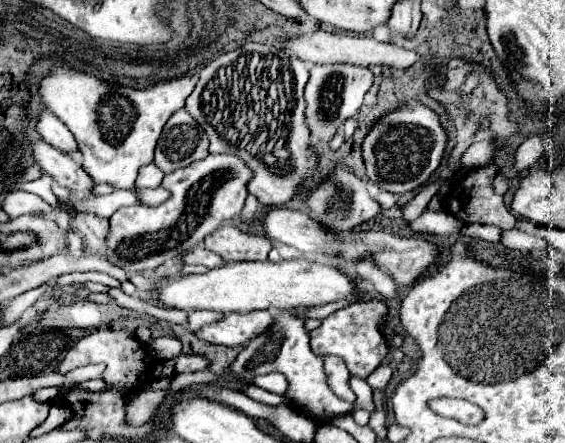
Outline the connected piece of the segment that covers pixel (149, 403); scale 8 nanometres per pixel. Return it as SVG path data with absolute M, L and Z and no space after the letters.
M137 391L135 395L129 397L125 405L125 415L127 423L133 427L139 427L151 419L151 415L157 411L157 407L163 403L165 391Z

